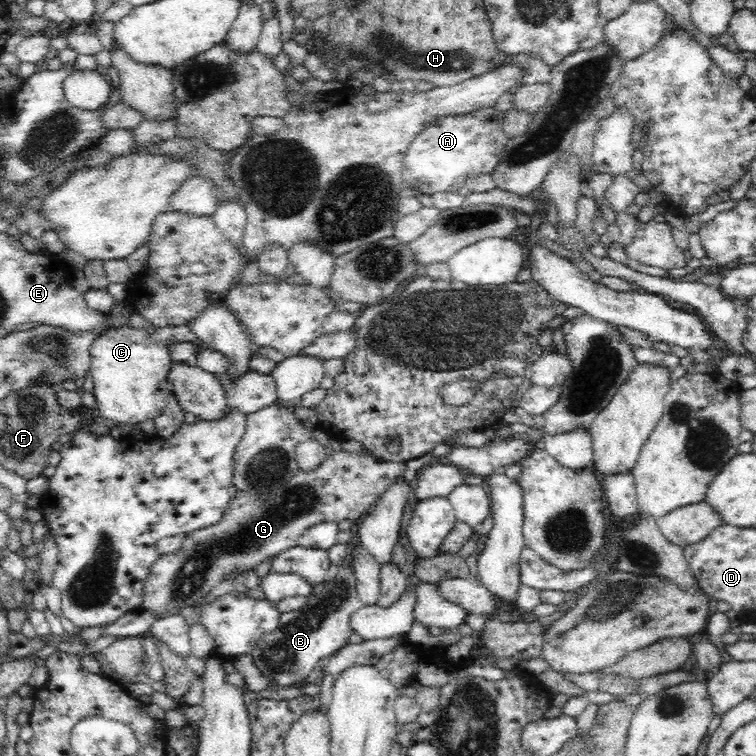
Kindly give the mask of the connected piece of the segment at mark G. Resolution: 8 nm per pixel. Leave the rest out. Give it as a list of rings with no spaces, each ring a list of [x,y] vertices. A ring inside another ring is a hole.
[[[341,448],[334,450],[326,460],[312,472],[304,472],[298,468],[298,472],[289,477],[280,486],[272,488],[270,494],[259,492],[231,492],[224,514],[218,524],[212,524],[208,528],[200,528],[196,532],[184,535],[182,546],[172,554],[160,555],[151,566],[150,574],[144,582],[144,594],[141,608],[151,610],[159,618],[180,614],[182,608],[193,606],[194,602],[210,594],[210,590],[222,579],[232,576],[236,570],[242,572],[253,571],[258,564],[264,562],[270,556],[276,556],[279,552],[298,545],[298,539],[304,531],[320,522],[342,522],[351,520],[357,523],[372,510],[376,500],[388,490],[388,486],[395,480],[395,476],[405,470],[405,463],[389,464],[378,457],[364,453],[349,453]]]

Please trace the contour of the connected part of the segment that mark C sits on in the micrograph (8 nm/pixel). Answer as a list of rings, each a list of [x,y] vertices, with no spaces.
[[[125,325],[120,328],[111,327],[98,335],[89,348],[89,371],[97,402],[94,412],[106,420],[109,418],[116,423],[130,422],[136,425],[160,416],[172,390],[172,383],[168,380],[168,371],[173,362],[169,348],[171,344],[179,342],[197,343],[197,336],[188,325],[153,329]]]

